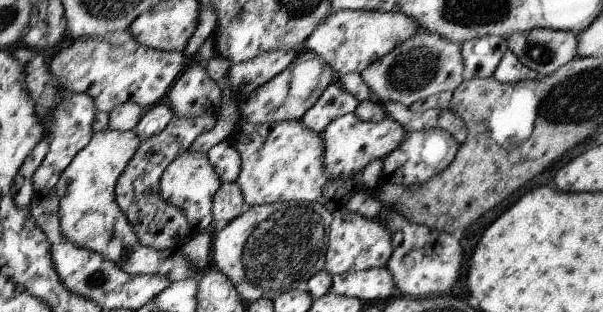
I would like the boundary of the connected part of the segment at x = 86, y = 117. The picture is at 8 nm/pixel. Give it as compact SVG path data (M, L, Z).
M63 91L62 102L53 111L53 118L49 119L49 123L53 126L49 133L48 152L32 175L32 184L36 193L54 190L58 179L72 159L90 142L93 135L92 120L97 112L91 96Z

